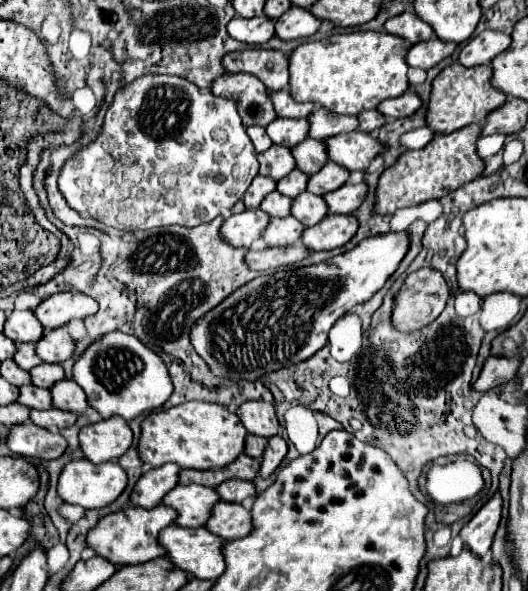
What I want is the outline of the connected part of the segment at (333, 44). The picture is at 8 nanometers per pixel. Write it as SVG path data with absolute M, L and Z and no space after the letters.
M368 30L332 34L324 40L304 42L290 56L290 68L288 68L290 70L290 96L296 102L320 104L336 114L356 116L362 110L374 110L382 100L402 96L402 92L408 90L406 52L408 48L404 46L402 38L388 32L368 32Z

